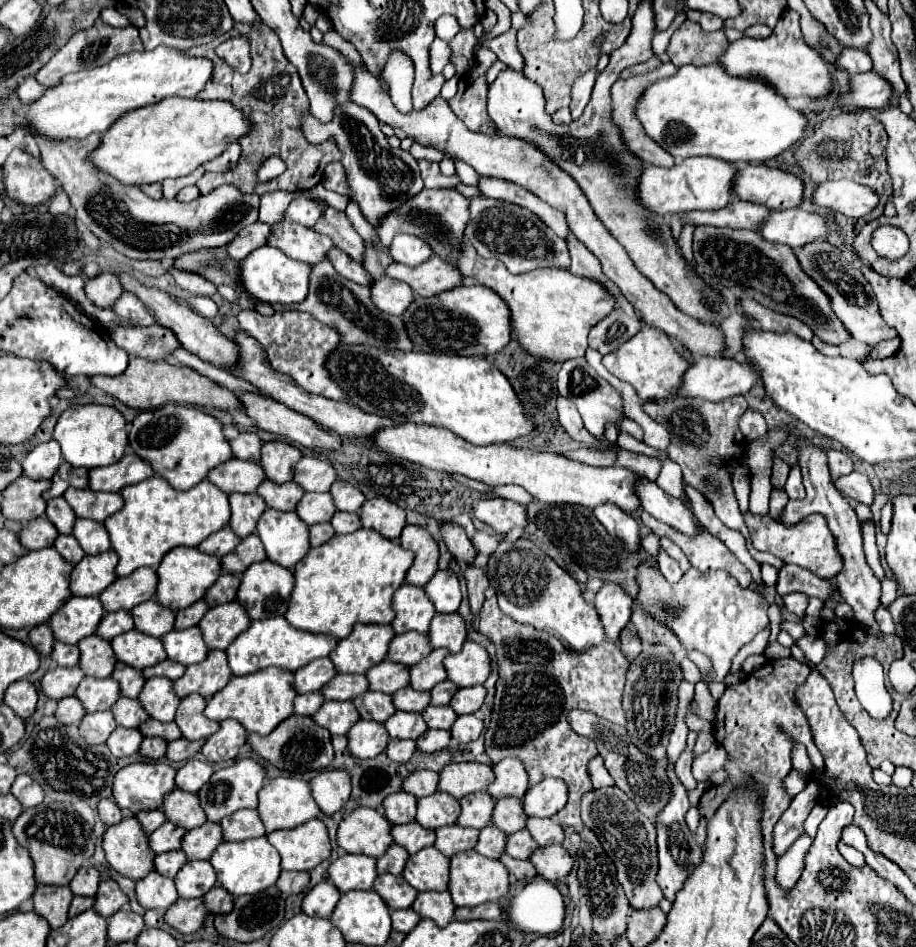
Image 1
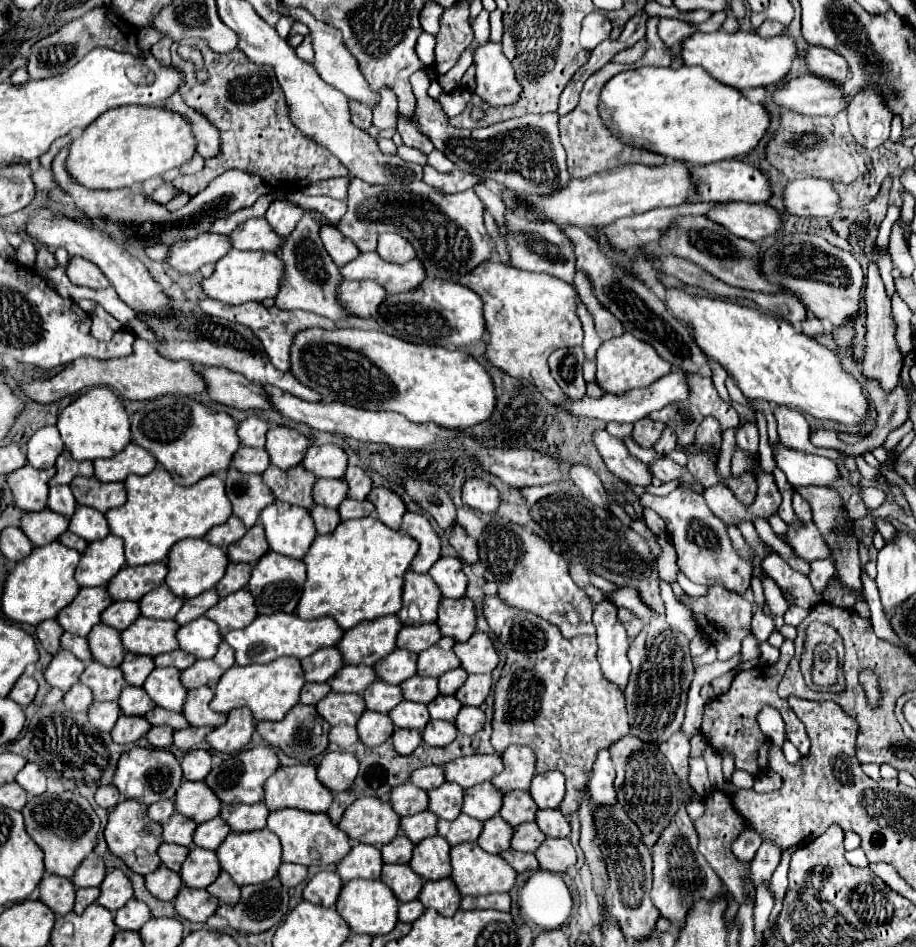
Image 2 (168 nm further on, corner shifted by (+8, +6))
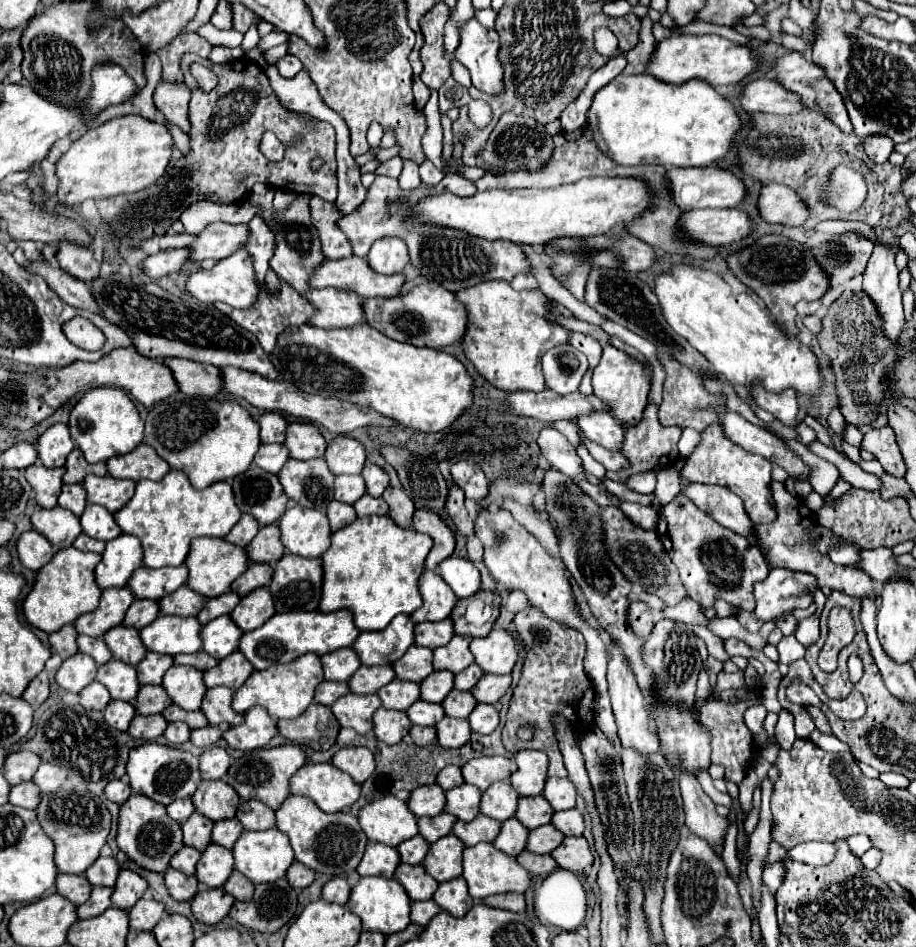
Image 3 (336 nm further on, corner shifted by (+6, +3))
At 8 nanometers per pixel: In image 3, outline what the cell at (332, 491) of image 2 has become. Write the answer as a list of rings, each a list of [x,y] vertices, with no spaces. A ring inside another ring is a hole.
[[[339,475],[335,479],[335,499],[343,503],[355,503],[367,493],[361,475]]]

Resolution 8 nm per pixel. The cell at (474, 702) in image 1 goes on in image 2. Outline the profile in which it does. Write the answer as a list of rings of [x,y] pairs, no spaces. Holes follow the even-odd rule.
[[[479,674],[469,676],[465,684],[455,692],[455,696],[463,706],[481,706],[489,690],[491,690],[491,674]]]

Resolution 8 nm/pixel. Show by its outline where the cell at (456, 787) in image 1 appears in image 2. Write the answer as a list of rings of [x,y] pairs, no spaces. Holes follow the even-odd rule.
[[[499,754],[491,756],[463,756],[457,760],[451,760],[443,766],[445,780],[459,784],[463,790],[471,788],[475,784],[481,784],[485,780],[491,780],[499,772],[503,772],[503,762]]]

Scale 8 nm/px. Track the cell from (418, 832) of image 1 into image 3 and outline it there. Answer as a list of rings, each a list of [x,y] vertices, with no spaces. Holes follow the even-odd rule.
[[[439,813],[435,817],[421,817],[419,819],[419,831],[421,831],[421,835],[429,843],[435,843],[437,839],[441,839],[441,837],[445,837],[445,835],[451,833],[455,821],[457,819],[451,813]]]

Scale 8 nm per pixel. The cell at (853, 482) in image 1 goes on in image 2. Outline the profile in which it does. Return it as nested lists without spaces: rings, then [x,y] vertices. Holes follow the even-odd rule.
[[[779,442],[775,446],[775,462],[793,486],[831,486],[839,478],[839,470],[833,460],[791,450]]]

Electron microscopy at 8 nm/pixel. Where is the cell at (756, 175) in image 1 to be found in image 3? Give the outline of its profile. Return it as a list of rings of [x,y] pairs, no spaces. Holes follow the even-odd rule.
[[[717,165],[711,167],[687,167],[687,169],[669,169],[669,193],[671,199],[677,203],[681,211],[691,209],[723,209],[723,207],[737,207],[745,197],[745,185],[729,171],[719,169]]]

